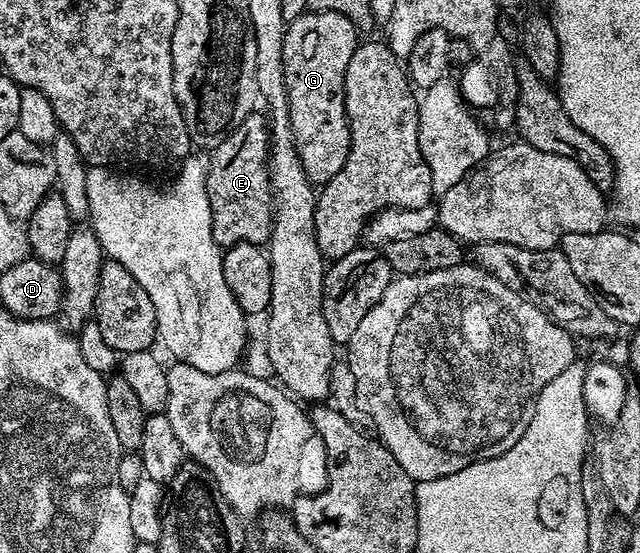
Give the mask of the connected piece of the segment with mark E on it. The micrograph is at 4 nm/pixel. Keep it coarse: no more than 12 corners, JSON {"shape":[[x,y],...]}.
{"shape":[[246,117],[207,165],[213,239],[271,240],[265,123]]}

